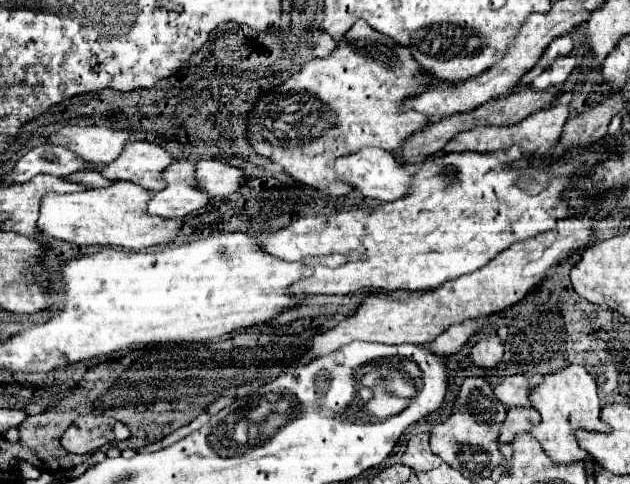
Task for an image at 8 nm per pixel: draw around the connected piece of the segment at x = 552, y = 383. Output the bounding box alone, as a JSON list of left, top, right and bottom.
[530,365,608,463]

